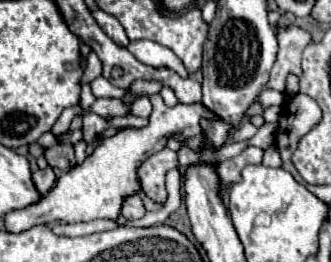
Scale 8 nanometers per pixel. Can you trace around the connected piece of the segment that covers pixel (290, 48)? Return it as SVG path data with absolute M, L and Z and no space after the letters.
M285 27L279 31L277 41L279 41L279 53L271 69L267 87L284 93L287 75L289 73L301 75L301 53L303 47L311 43L311 35L299 27Z

